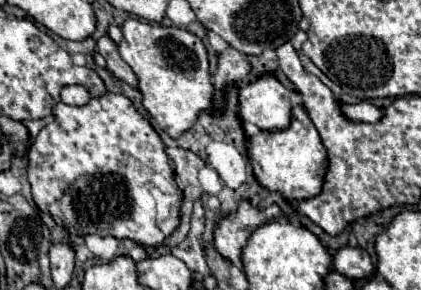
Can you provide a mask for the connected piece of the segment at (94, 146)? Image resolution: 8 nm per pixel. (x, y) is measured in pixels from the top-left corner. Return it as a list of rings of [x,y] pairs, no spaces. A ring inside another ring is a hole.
[[[108,92],[102,98],[92,98],[84,106],[68,106],[64,102],[58,102],[54,106],[54,120],[38,132],[28,150],[28,181],[32,198],[35,204],[38,204],[38,208],[46,208],[48,204],[58,202],[62,220],[56,222],[58,224],[64,222],[64,228],[70,234],[130,238],[140,246],[158,246],[174,232],[174,222],[178,222],[180,218],[178,214],[170,214],[170,210],[174,204],[180,205],[183,198],[183,196],[167,196],[157,187],[166,188],[166,182],[174,182],[168,163],[170,160],[164,152],[164,144],[150,126],[150,122],[136,112],[134,104],[126,96]],[[154,199],[157,207],[157,223],[170,215],[170,218],[162,222],[162,226],[158,228],[154,224]]]

